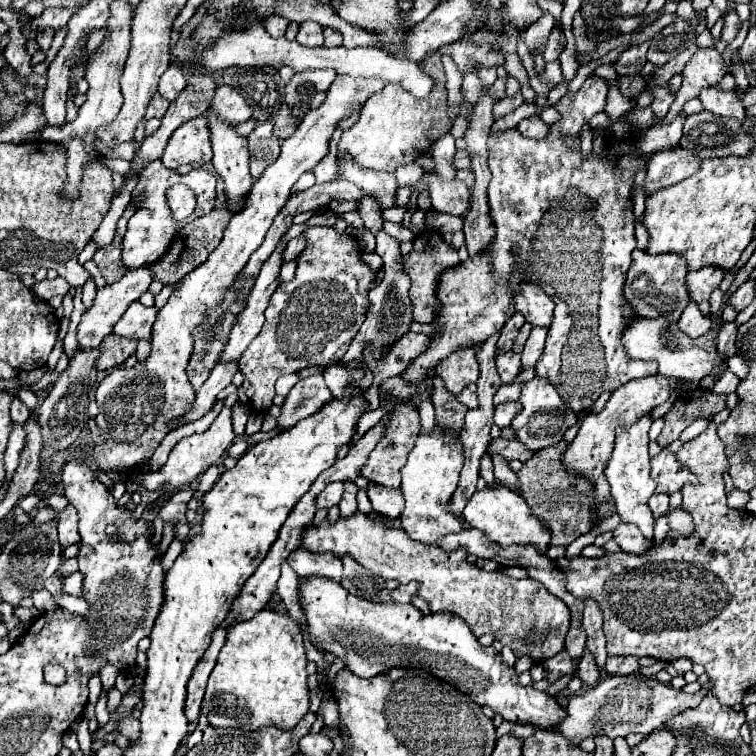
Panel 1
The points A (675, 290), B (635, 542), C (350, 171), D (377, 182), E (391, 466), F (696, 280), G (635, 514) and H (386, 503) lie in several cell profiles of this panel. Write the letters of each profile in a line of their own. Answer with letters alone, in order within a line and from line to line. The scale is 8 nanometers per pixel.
A
B
C D
E
F
G
H

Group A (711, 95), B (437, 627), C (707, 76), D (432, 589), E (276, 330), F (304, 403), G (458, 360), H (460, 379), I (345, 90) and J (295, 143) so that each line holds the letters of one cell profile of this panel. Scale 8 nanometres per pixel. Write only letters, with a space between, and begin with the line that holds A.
A
B
C
D
E
F
G H
I J

